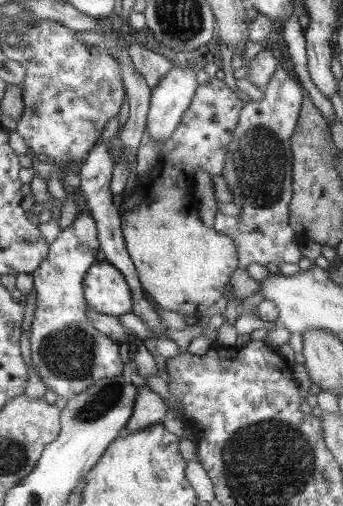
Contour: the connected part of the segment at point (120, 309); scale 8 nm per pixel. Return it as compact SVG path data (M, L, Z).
M102 260L94 263L88 270L88 275L84 279L84 296L88 302L88 307L103 315L119 318L131 312L132 288L127 285L125 276L113 264Z

